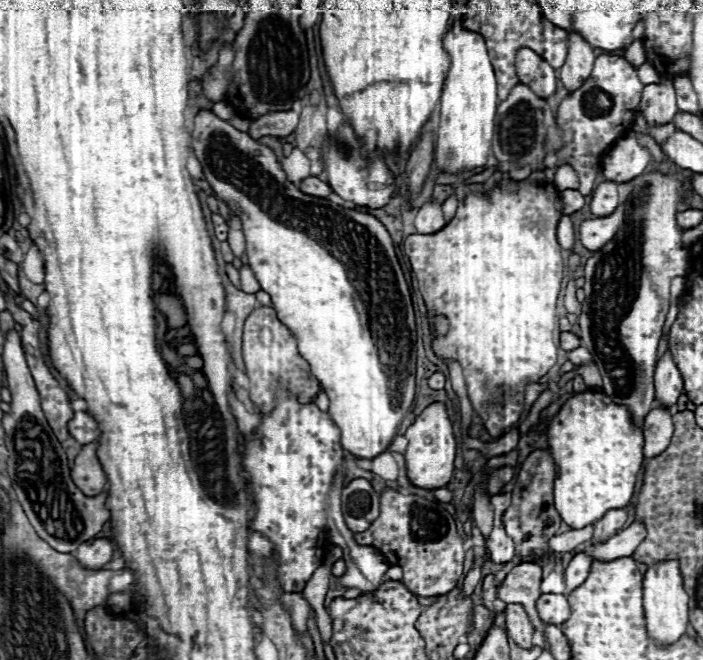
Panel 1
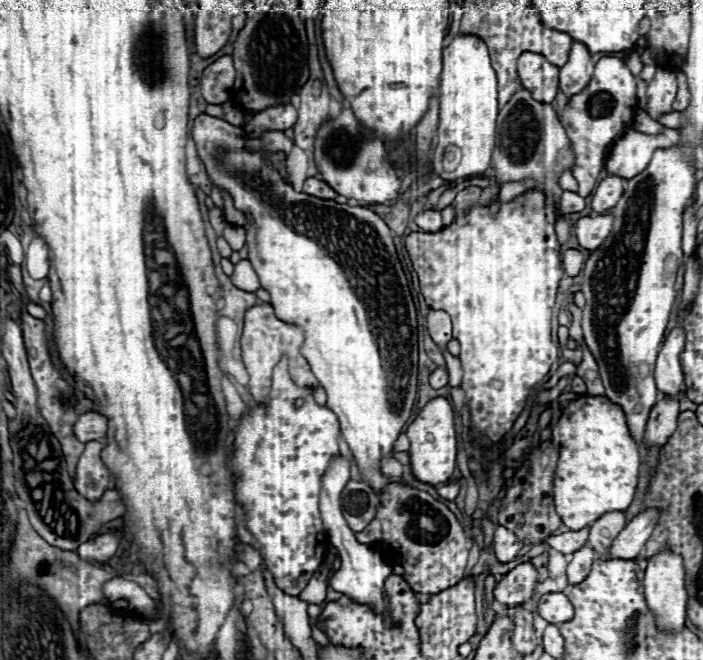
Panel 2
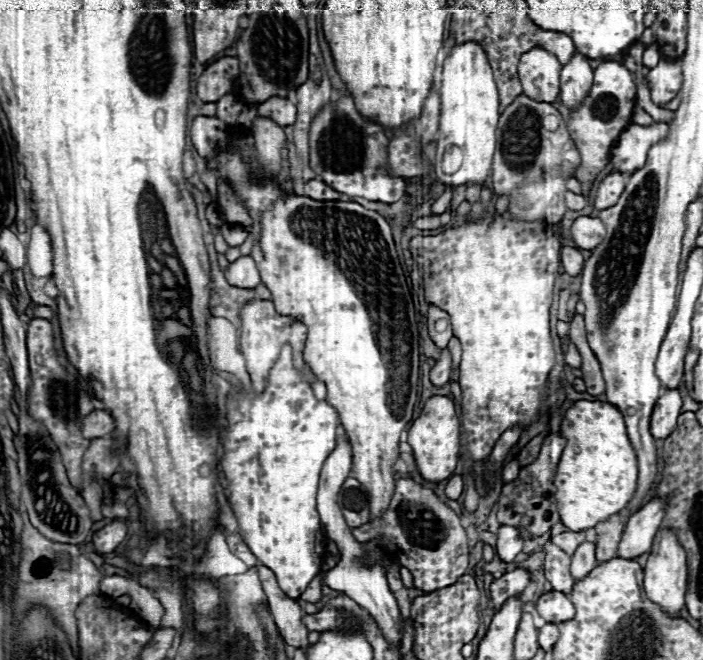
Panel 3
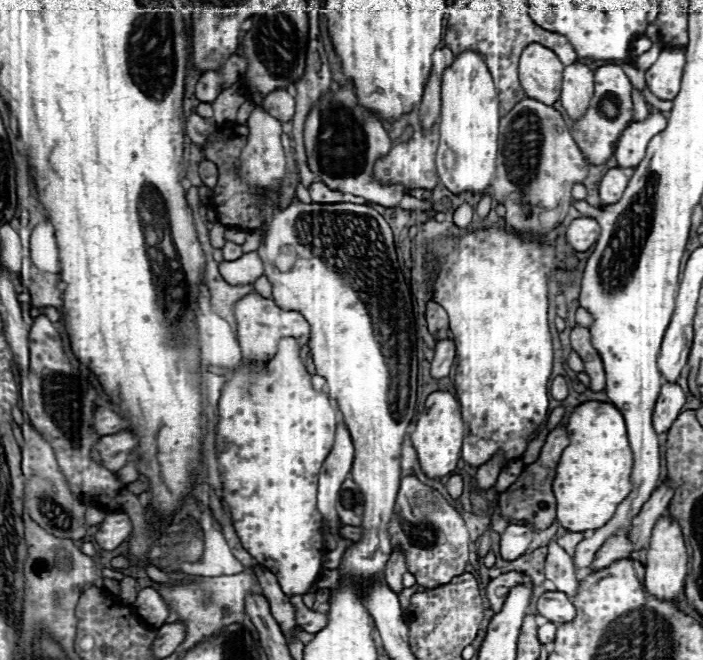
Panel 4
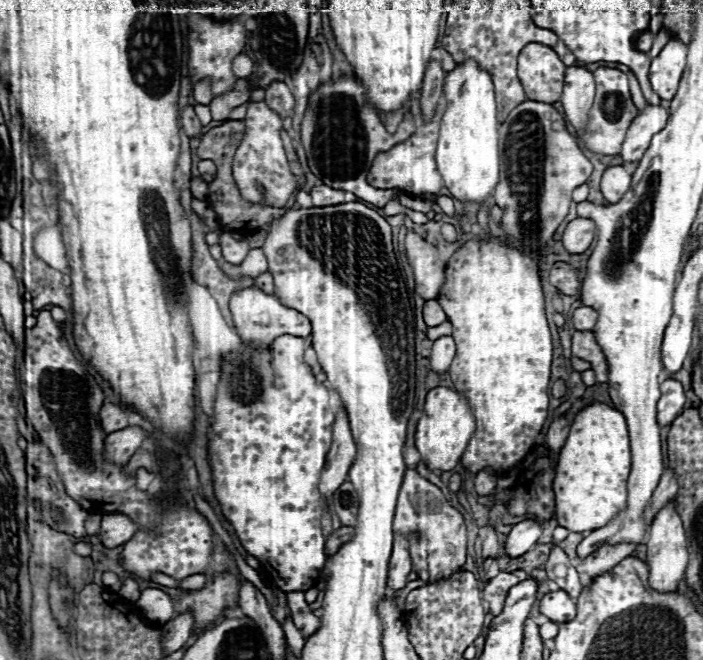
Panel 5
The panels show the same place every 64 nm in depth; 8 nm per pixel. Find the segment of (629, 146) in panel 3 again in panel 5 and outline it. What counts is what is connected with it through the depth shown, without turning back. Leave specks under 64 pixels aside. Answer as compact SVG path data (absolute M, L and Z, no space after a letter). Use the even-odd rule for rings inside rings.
M646 104L646 108L634 118L634 122L626 132L626 138L618 154L622 162L638 162L646 152L646 148L650 146L652 136L658 130L662 130L662 126L666 126L666 120L668 120L666 108Z

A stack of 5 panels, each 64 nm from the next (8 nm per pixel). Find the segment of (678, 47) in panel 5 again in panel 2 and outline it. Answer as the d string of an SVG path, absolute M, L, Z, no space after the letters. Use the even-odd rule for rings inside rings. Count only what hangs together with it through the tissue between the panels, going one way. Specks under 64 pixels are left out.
M658 68L654 80L646 88L646 98L648 98L646 112L654 120L658 120L664 114L674 112L672 104L676 100L676 90L678 90L678 86L676 86L676 74L678 72L668 72L668 70Z

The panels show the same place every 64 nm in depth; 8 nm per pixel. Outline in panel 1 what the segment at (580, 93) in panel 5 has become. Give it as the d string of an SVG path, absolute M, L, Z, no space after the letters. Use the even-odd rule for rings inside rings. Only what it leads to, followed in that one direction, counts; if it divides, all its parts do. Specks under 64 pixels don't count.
M568 34L568 56L560 68L560 80L568 92L578 90L594 66L594 50L580 34Z

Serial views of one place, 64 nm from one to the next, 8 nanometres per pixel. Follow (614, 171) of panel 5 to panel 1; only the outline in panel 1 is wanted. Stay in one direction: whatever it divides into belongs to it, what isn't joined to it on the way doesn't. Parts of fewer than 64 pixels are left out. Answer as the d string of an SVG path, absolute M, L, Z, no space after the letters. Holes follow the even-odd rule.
M602 182L594 194L592 194L592 202L590 202L590 212L596 218L608 216L616 210L616 206L620 204L618 198L618 184L616 182Z

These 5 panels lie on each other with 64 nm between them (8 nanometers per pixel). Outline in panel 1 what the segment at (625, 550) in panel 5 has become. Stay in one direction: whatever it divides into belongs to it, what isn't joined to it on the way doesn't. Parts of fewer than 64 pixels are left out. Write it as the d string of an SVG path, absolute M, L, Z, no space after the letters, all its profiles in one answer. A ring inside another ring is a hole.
M626 508L608 510L596 524L594 524L594 538L592 542L606 542L610 536L614 536L626 522Z

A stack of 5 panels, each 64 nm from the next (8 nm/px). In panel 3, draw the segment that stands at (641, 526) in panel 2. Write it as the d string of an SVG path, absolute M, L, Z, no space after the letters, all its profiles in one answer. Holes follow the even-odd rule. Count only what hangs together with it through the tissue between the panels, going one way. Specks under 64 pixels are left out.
M652 498L642 510L630 516L620 544L618 544L618 558L638 558L642 552L648 552L658 532L658 526L664 516L664 500Z

